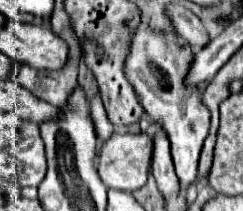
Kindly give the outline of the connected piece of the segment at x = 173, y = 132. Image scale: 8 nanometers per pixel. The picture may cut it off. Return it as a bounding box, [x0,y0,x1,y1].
[125,23,211,189]

